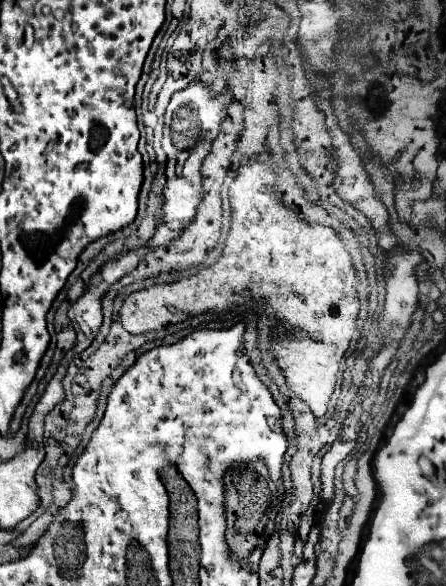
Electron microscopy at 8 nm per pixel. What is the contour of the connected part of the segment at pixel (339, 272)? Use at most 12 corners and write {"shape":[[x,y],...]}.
{"shape":[[241,162],[221,260],[129,294],[121,324],[161,330],[265,302],[271,350],[321,418],[359,314],[331,228]]}

